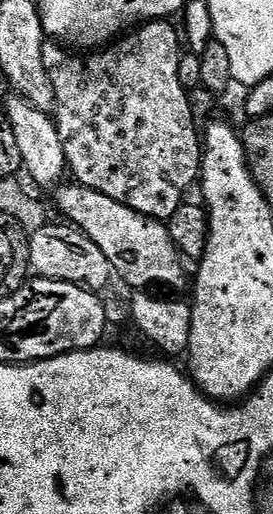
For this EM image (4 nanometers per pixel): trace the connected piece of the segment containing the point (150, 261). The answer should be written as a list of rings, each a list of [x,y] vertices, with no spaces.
[[[62,184],[56,190],[57,209],[65,216],[62,218],[85,233],[87,239],[91,239],[91,243],[95,243],[95,247],[107,255],[114,274],[118,278],[122,277],[130,285],[130,290],[145,291],[153,284],[184,283],[186,262],[175,247],[164,220],[143,215],[123,203],[115,203],[115,199],[85,185],[68,184]]]

